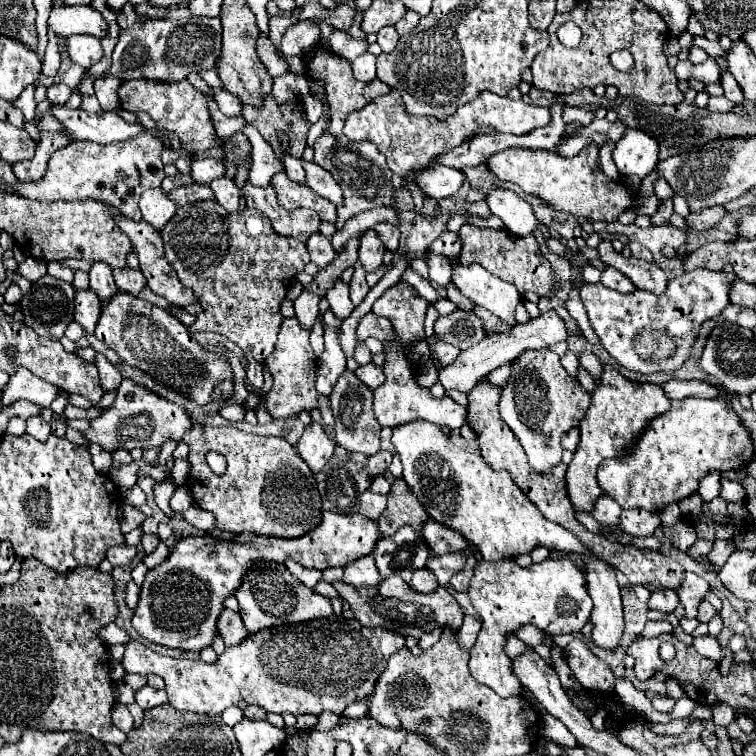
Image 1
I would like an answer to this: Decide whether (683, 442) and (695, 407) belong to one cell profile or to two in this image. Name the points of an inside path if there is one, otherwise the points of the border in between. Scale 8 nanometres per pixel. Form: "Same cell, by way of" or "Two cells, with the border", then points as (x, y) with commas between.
Same cell, by way of (685, 423)

